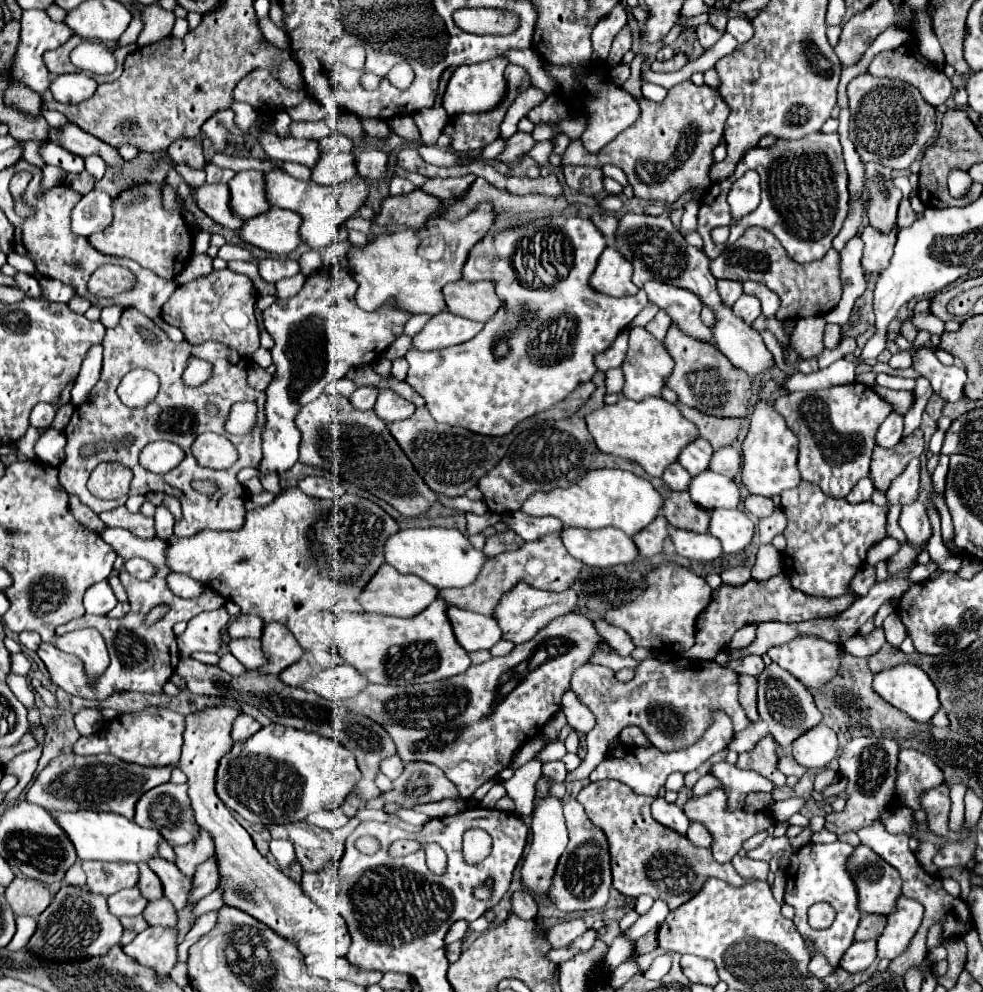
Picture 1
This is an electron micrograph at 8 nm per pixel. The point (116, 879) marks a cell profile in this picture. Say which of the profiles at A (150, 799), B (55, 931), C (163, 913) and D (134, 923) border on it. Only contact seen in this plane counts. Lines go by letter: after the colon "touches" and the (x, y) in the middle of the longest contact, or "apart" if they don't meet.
A: apart
B: touches (93, 892)
C: apart
D: apart

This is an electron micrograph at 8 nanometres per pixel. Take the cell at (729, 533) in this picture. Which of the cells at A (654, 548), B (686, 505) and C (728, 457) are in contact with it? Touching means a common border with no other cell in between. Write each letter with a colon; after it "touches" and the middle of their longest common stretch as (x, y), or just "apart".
A: apart
B: touches (709, 521)
C: apart

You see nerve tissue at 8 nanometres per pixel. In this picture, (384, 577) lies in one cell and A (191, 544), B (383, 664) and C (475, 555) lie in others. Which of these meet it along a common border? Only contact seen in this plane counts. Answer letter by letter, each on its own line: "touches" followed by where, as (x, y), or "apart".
A: touches (365, 586)
B: touches (398, 615)
C: touches (412, 574)

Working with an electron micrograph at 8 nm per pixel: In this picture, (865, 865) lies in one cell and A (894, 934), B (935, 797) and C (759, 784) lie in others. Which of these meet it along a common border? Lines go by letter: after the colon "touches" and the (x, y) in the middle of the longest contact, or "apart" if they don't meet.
A: touches (896, 902)
B: apart
C: apart

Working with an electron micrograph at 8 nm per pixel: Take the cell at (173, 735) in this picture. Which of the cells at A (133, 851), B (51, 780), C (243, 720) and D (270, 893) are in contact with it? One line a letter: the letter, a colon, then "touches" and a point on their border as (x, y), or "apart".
A: apart
B: touches (123, 759)
C: apart
D: touches (182, 741)

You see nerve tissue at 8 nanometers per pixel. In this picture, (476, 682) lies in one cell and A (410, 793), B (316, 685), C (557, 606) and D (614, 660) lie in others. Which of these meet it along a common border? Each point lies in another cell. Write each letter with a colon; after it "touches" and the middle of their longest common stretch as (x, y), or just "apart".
A: touches (441, 769)
B: touches (354, 695)
C: touches (545, 626)
D: touches (595, 650)

